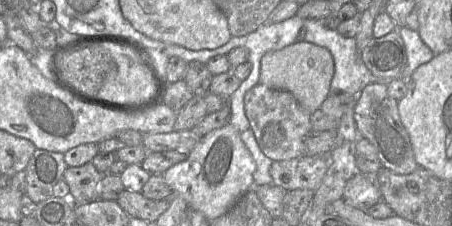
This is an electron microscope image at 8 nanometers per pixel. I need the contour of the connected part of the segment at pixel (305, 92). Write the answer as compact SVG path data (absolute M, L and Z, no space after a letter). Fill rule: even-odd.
M298 42L270 51L261 58L260 83L272 89L290 92L310 114L319 110L331 94L333 75L334 60L330 51L309 42Z

